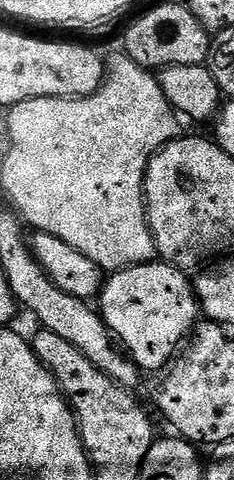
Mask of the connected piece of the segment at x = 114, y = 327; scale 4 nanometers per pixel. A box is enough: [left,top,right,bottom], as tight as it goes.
[98,262,201,373]

